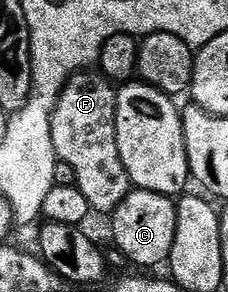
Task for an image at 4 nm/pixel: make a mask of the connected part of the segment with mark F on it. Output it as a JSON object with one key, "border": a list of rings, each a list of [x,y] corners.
{"border":[[[85,70],[83,72],[77,72],[66,82],[66,86],[60,92],[58,102],[52,110],[52,117],[50,120],[50,138],[54,142],[54,150],[56,151],[57,161],[66,166],[70,166],[70,170],[74,170],[74,178],[76,179],[76,188],[82,190],[82,195],[86,197],[86,202],[90,202],[93,213],[110,214],[115,210],[122,202],[122,198],[126,198],[126,194],[131,192],[134,185],[130,174],[126,174],[126,166],[122,166],[122,154],[118,154],[118,138],[116,137],[116,94],[117,89],[114,87],[113,81],[106,79],[99,71]]]}

